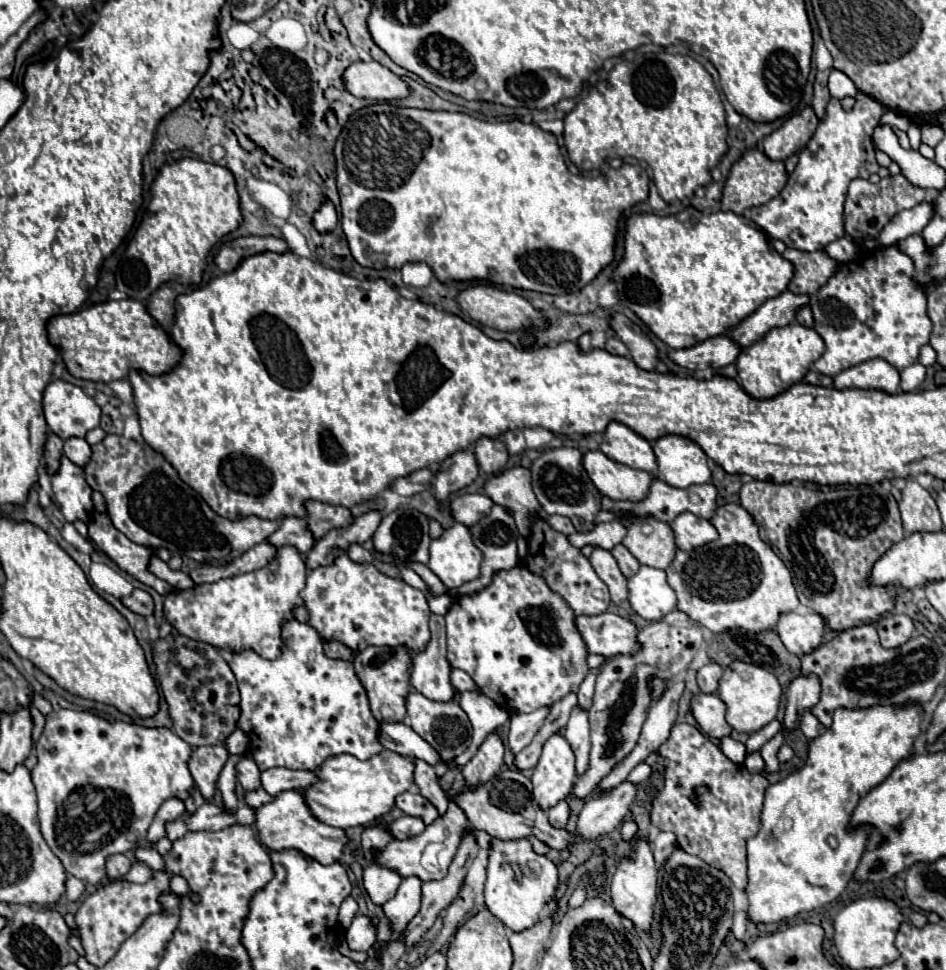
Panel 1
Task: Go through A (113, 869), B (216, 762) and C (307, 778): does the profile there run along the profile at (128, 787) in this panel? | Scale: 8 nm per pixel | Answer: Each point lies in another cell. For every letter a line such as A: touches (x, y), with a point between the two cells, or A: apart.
A: touches (105, 863)
B: touches (189, 770)
C: apart

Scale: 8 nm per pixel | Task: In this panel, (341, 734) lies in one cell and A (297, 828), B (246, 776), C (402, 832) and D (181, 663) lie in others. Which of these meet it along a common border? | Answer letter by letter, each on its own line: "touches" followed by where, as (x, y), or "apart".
A: apart
B: touches (254, 761)
C: apart
D: touches (238, 693)

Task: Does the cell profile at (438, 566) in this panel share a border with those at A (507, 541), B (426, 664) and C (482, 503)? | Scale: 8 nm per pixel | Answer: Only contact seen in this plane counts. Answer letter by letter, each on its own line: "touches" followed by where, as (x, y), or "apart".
A: touches (480, 564)
B: apart
C: touches (463, 523)

